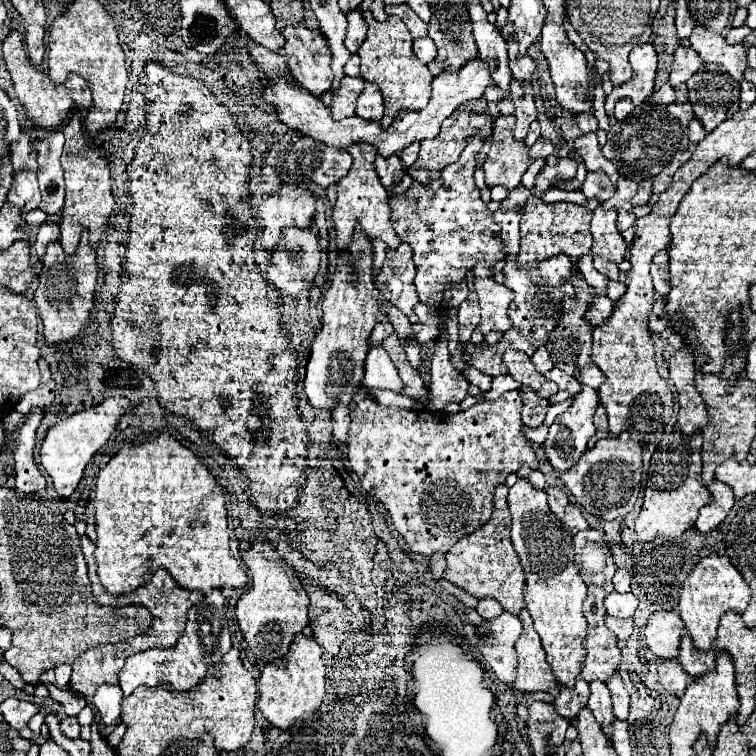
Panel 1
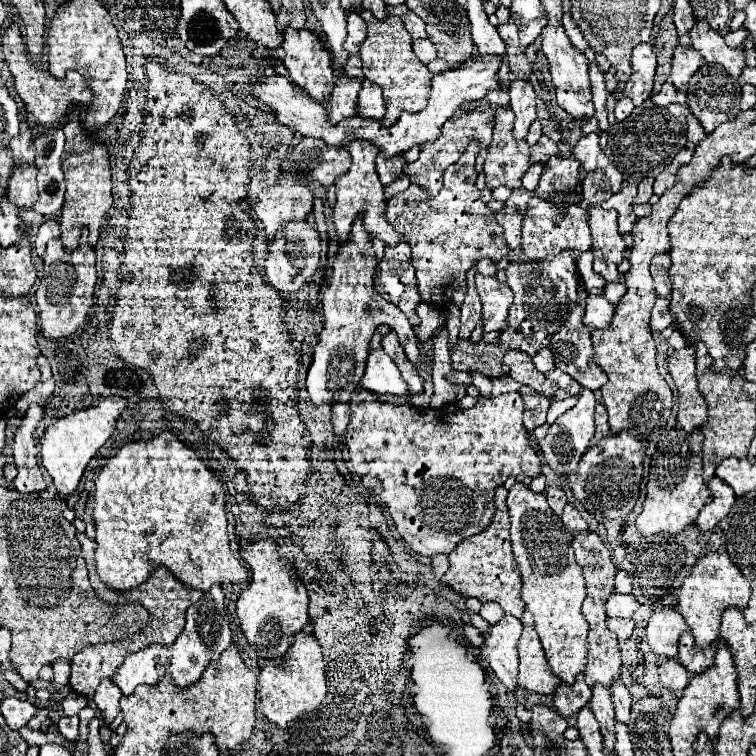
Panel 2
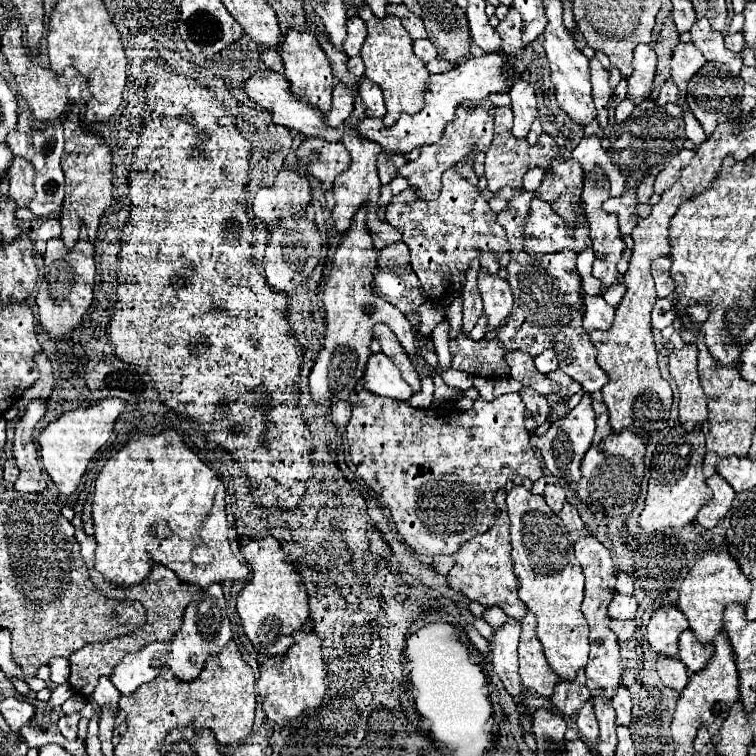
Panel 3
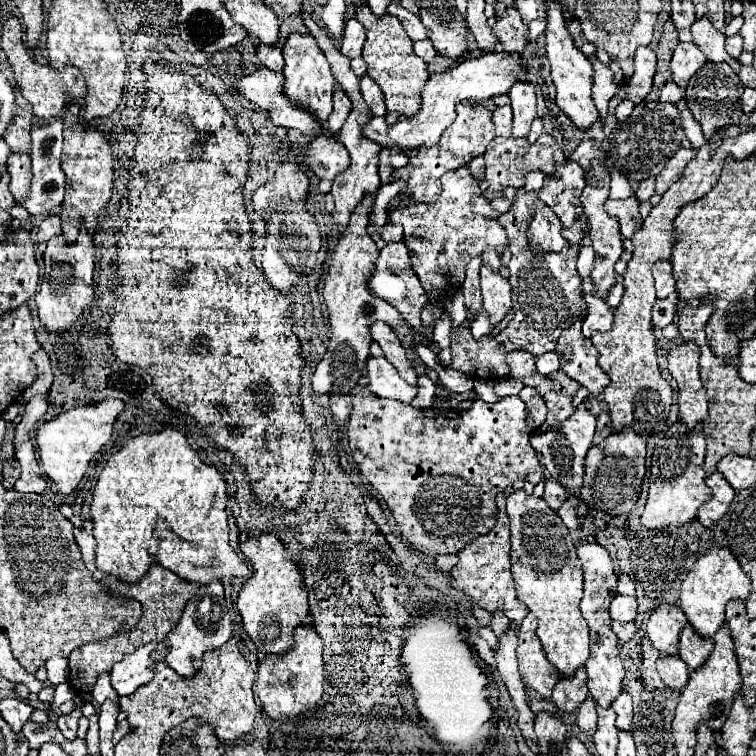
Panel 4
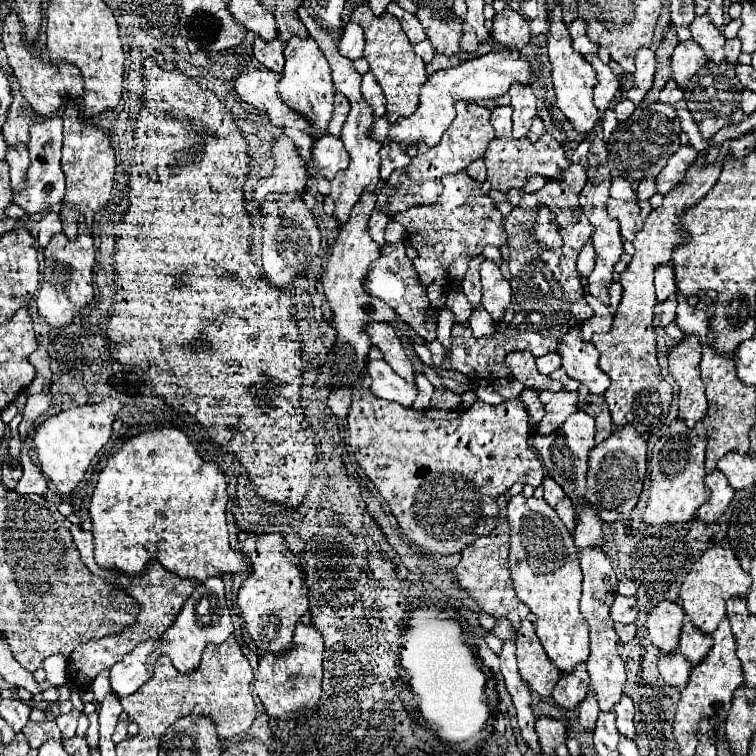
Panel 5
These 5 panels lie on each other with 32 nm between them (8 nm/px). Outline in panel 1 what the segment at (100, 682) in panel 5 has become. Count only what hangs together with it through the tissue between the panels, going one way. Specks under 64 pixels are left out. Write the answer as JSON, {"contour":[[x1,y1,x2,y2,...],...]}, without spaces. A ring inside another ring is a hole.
{"contour":[[100,686,98,692,92,696,92,704,98,710,102,723,106,726,116,724,120,718,120,702,124,694,118,686]]}

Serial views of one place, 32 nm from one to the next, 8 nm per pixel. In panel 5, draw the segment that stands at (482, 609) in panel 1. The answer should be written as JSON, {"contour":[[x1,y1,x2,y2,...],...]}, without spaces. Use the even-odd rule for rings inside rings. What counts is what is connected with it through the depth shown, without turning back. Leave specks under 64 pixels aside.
{"contour":[[496,618,494,634,496,634,500,640,508,640,508,638,512,638,512,636,514,636,514,628,512,628,510,620,504,620,504,618]]}

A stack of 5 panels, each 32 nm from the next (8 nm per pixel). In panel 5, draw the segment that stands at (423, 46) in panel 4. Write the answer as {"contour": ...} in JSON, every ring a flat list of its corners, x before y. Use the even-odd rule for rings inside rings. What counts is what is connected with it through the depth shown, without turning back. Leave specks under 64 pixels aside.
{"contour":[[424,40,424,42,414,44,414,52,416,52,426,64,432,62,432,58,434,58,434,46,430,44,430,40]]}

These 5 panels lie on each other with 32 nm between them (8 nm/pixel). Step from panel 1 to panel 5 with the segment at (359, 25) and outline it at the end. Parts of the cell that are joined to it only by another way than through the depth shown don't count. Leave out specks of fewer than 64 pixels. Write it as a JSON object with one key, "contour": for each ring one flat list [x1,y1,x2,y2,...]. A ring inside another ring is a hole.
{"contour":[[350,20,342,32,340,54,350,60,356,60,356,58,362,58,362,52,364,52,364,30]]}

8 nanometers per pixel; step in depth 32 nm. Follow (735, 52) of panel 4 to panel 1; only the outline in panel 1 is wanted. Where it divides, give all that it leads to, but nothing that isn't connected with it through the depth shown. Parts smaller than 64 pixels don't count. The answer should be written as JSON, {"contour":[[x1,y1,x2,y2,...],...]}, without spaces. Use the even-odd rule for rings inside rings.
{"contour":[[738,26,738,28,730,28,728,32,726,32,726,40,728,40,728,44,738,44,738,42,742,42,744,40,744,36,750,32,750,28,748,26]]}

